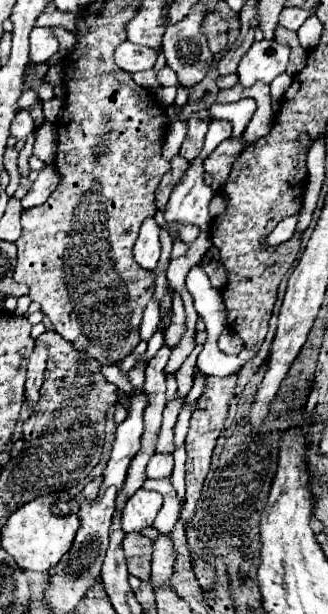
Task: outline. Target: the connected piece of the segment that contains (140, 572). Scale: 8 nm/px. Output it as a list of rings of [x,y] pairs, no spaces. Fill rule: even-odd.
[[[131,532],[125,534],[123,538],[123,550],[127,556],[127,566],[129,566],[129,574],[141,578],[141,580],[149,580],[151,574],[151,540],[147,536],[143,536],[141,532]]]

